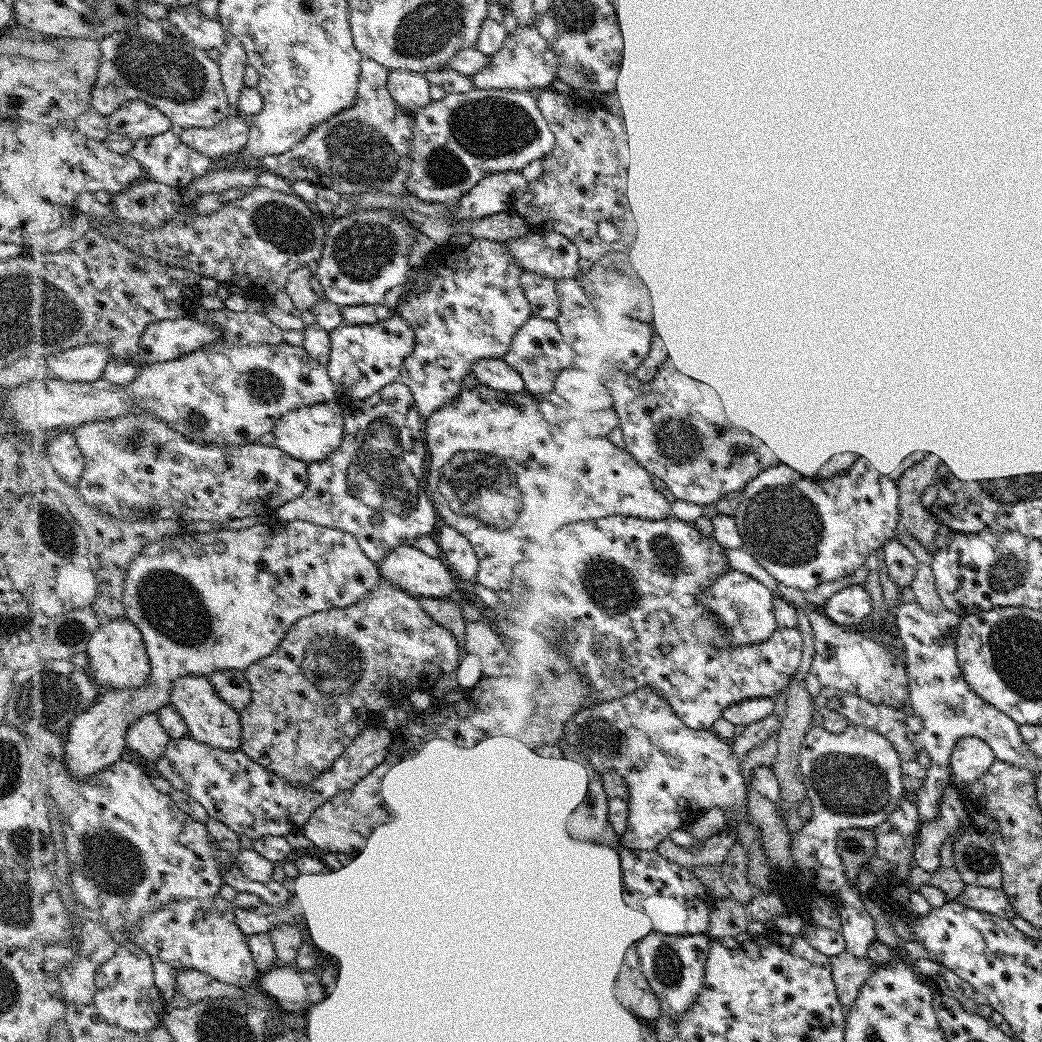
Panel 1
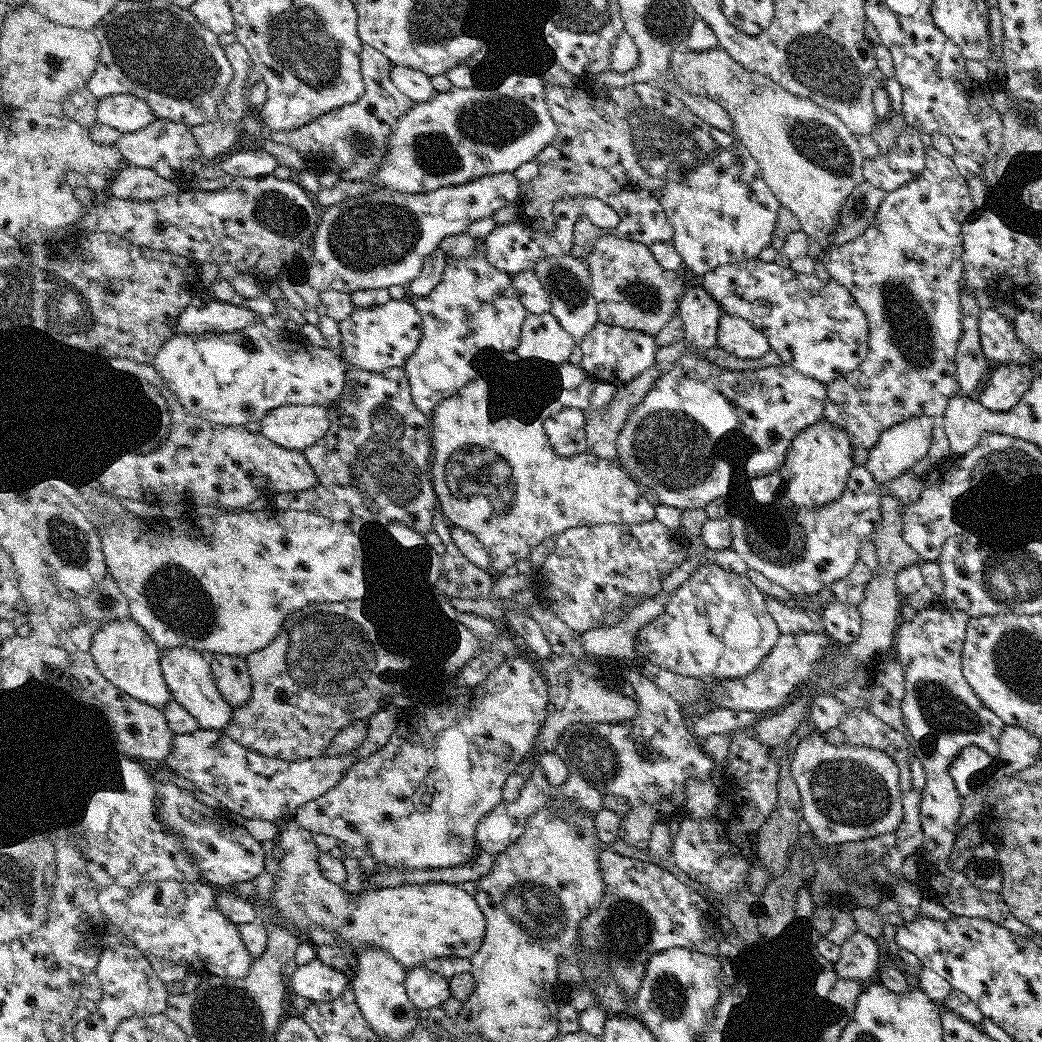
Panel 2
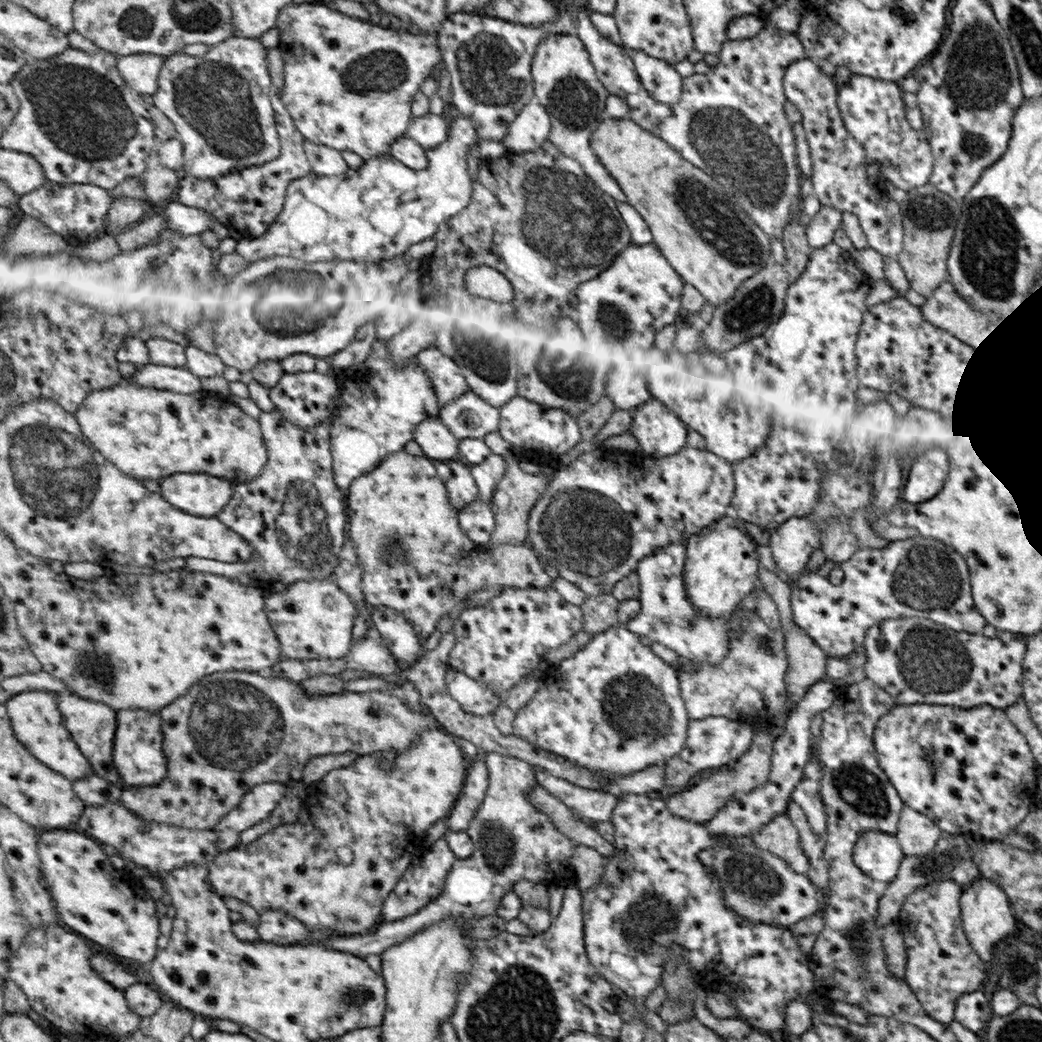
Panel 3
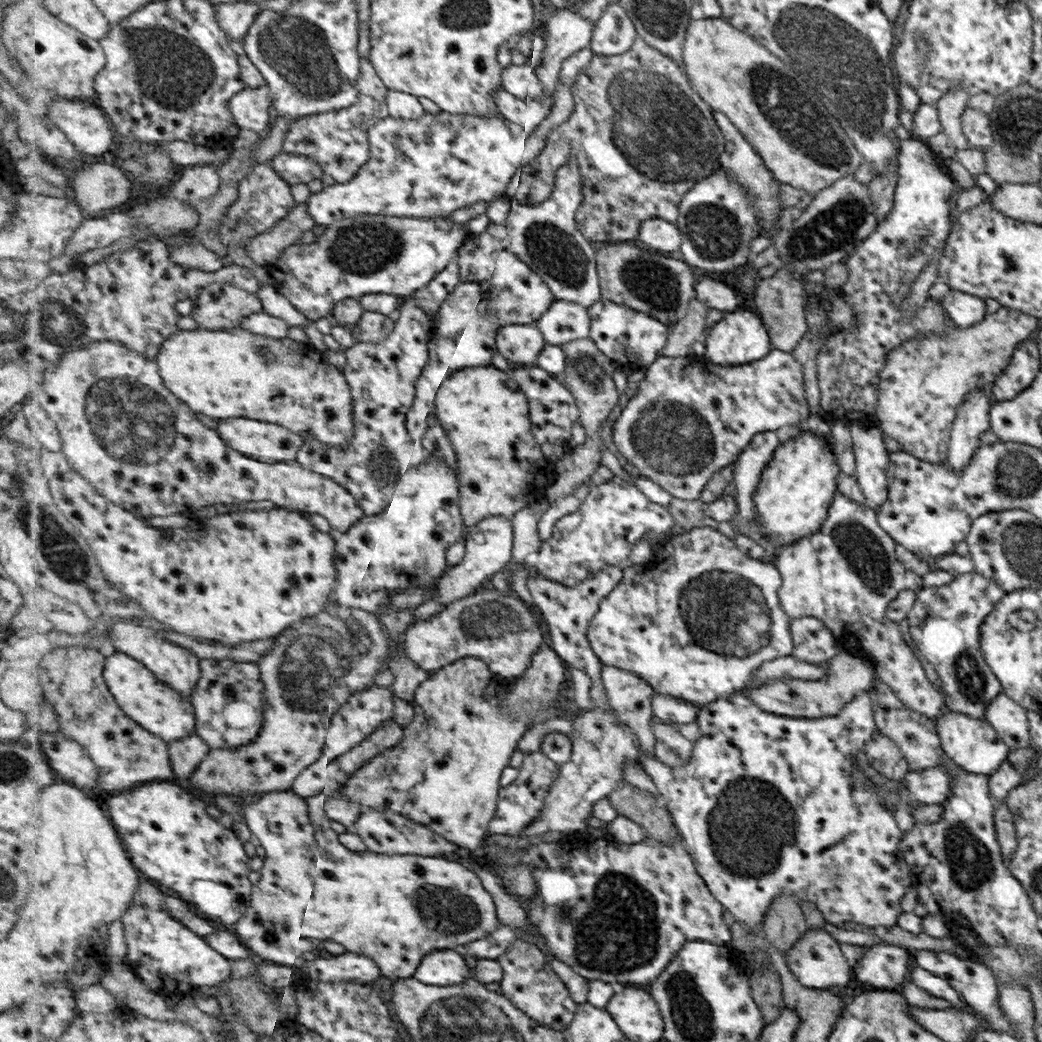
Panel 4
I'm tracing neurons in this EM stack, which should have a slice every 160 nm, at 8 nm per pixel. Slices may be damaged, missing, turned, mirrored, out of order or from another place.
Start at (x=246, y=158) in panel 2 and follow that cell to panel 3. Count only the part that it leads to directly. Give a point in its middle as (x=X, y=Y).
(x=183, y=218)

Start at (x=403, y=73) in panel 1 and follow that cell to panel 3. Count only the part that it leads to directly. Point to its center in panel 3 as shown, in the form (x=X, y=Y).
(x=327, y=162)

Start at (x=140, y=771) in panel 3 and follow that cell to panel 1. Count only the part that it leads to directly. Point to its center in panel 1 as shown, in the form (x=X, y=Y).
(x=234, y=687)

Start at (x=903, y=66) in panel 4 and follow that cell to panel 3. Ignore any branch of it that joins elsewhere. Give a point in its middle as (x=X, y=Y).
(x=872, y=111)

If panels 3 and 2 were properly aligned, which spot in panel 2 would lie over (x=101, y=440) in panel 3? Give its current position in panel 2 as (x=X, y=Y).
(x=182, y=376)

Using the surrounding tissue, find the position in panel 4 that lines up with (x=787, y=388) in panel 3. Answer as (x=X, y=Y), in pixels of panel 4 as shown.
(x=887, y=284)

